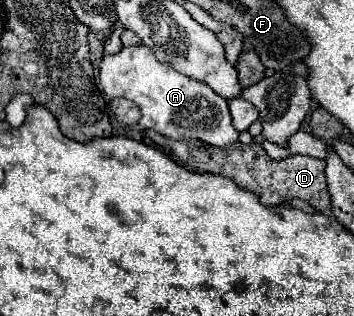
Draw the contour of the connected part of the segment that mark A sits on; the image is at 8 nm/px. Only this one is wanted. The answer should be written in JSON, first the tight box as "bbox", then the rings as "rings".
{"bbox":[101,45,239,147],"rings":[[[145,45],[121,49],[117,55],[105,55],[101,61],[101,85],[109,97],[123,97],[141,109],[139,125],[153,129],[169,139],[201,141],[213,147],[227,147],[237,141],[239,133],[231,125],[227,101],[217,95],[207,83],[195,81],[169,65],[155,59]]]}

